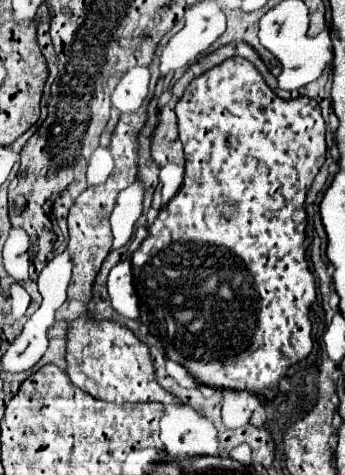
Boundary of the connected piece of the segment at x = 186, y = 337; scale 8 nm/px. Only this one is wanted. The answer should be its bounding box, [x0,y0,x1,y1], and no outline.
[133,57,327,395]

